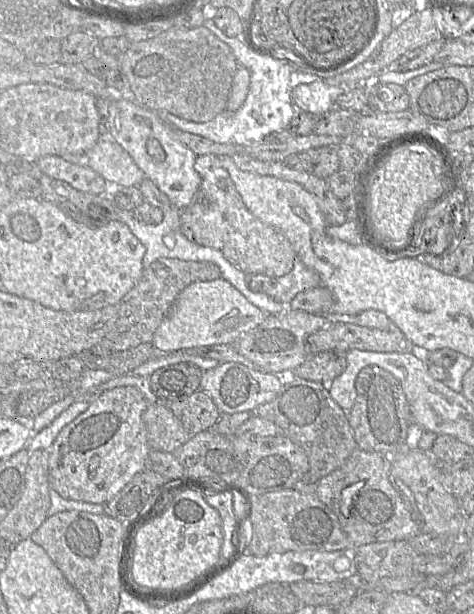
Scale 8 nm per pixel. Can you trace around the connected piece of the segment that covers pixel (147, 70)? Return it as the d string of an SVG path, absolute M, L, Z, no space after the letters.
M204 25L192 29L172 27L153 38L132 42L117 59L128 81L129 95L138 104L152 111L167 111L196 123L211 121L226 110L232 81L238 67L230 47Z

